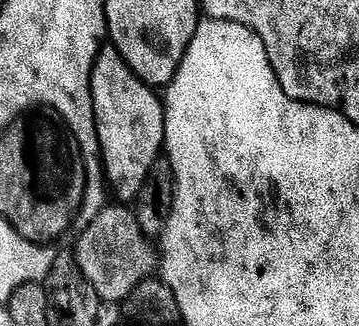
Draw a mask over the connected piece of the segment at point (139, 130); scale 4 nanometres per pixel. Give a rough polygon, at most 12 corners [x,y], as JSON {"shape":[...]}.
{"shape":[[111,45],[90,91],[105,181],[133,204],[164,147],[163,100]]}

